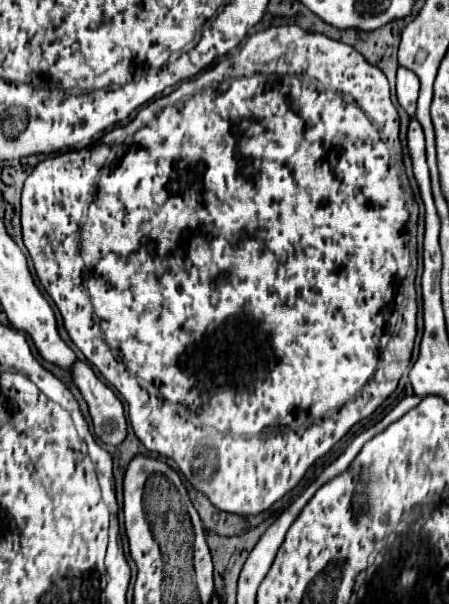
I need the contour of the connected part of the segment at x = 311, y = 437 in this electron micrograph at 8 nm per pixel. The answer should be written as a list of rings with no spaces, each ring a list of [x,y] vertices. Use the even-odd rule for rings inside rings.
[[[281,25],[281,27],[269,27],[263,31],[257,31],[247,39],[247,43],[217,61],[213,67],[205,69],[201,75],[183,81],[181,87],[171,91],[169,95],[153,99],[143,111],[137,113],[133,121],[129,121],[123,127],[115,127],[113,131],[105,133],[97,143],[85,147],[67,151],[57,157],[49,157],[41,161],[33,173],[25,179],[23,197],[21,197],[20,221],[23,227],[23,243],[29,251],[29,257],[33,259],[33,267],[37,273],[39,283],[43,289],[51,295],[57,309],[61,311],[65,329],[71,337],[71,341],[79,347],[79,351],[99,369],[99,373],[123,395],[123,399],[129,405],[129,423],[139,437],[139,441],[147,447],[147,451],[159,453],[167,459],[173,459],[179,471],[185,475],[185,479],[201,491],[219,511],[235,513],[235,515],[259,515],[267,511],[275,501],[279,501],[285,493],[289,493],[305,475],[305,471],[321,457],[325,455],[339,439],[347,435],[347,431],[361,419],[369,417],[395,389],[403,375],[403,371],[409,367],[413,343],[417,337],[417,295],[415,295],[415,273],[417,273],[417,219],[419,219],[419,207],[413,199],[413,191],[409,187],[409,179],[403,165],[403,147],[399,139],[399,113],[391,101],[389,93],[389,81],[383,75],[381,69],[369,65],[365,57],[355,51],[351,45],[345,45],[341,41],[329,39],[319,33],[309,33],[297,25]]]

